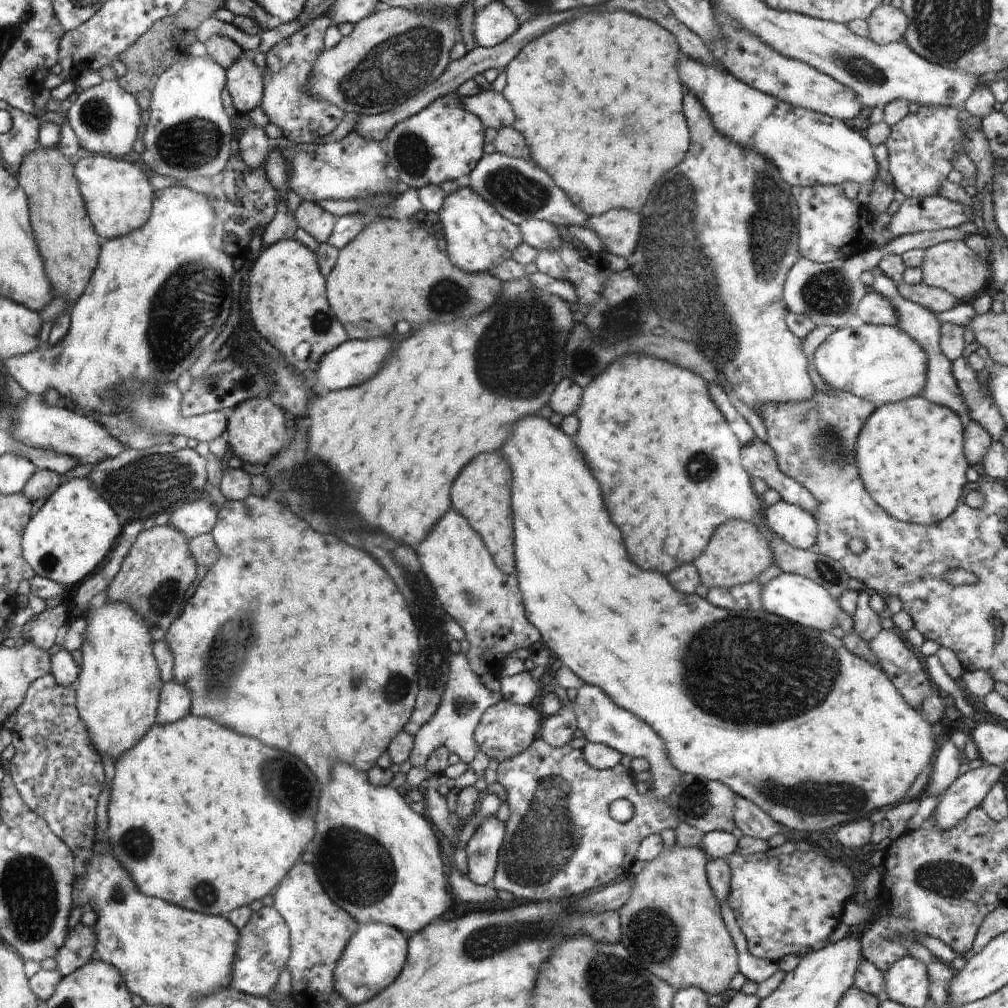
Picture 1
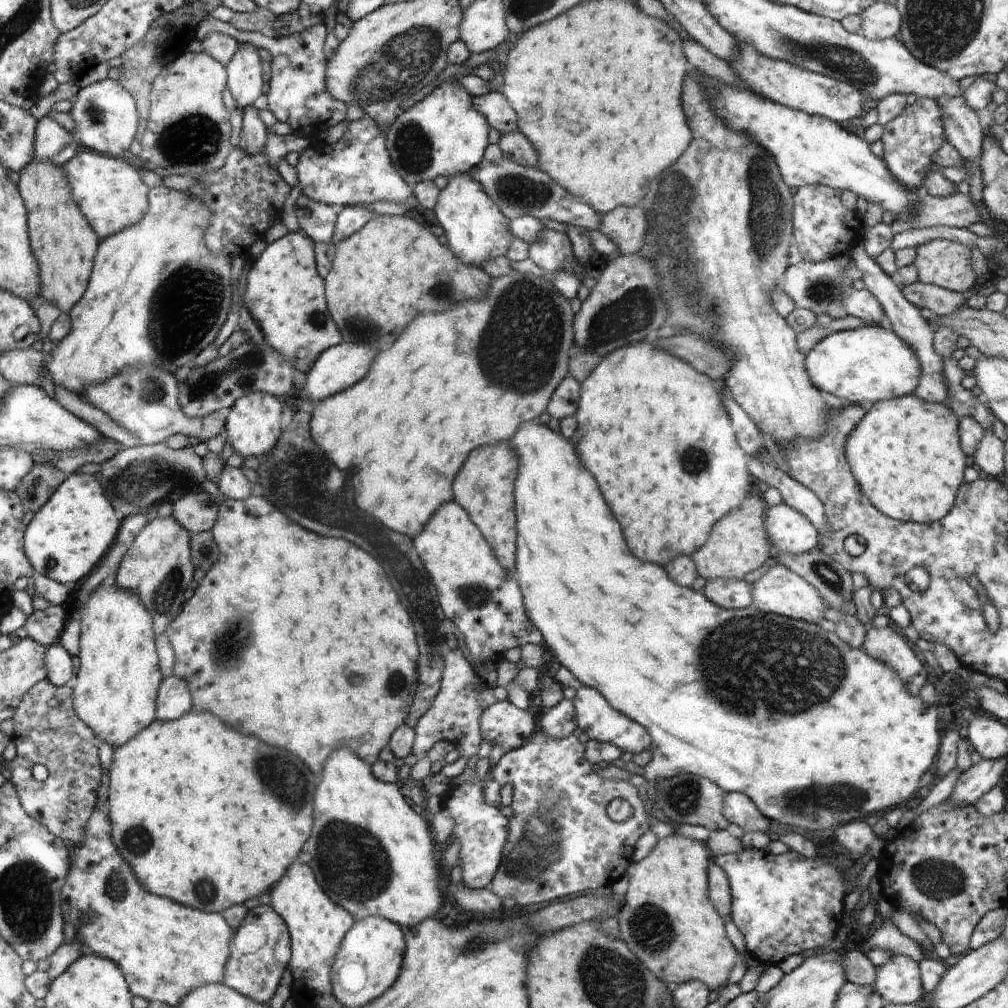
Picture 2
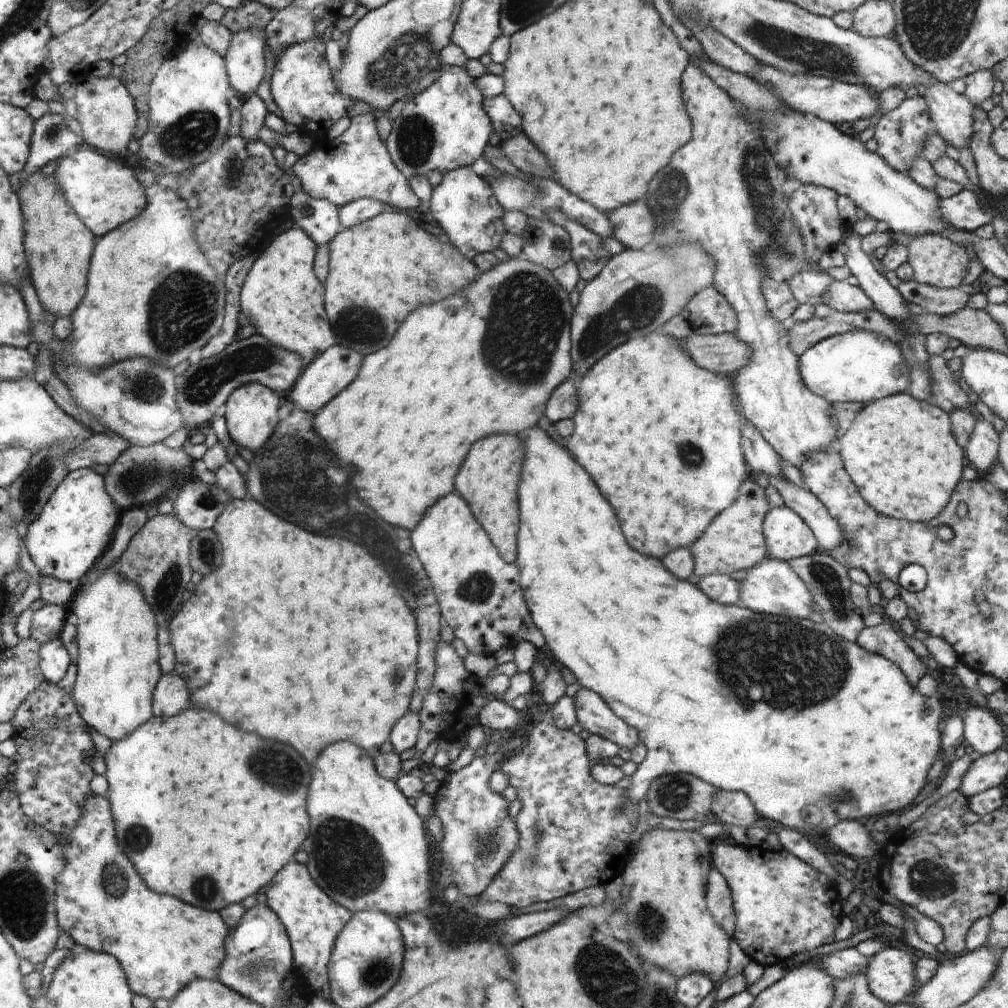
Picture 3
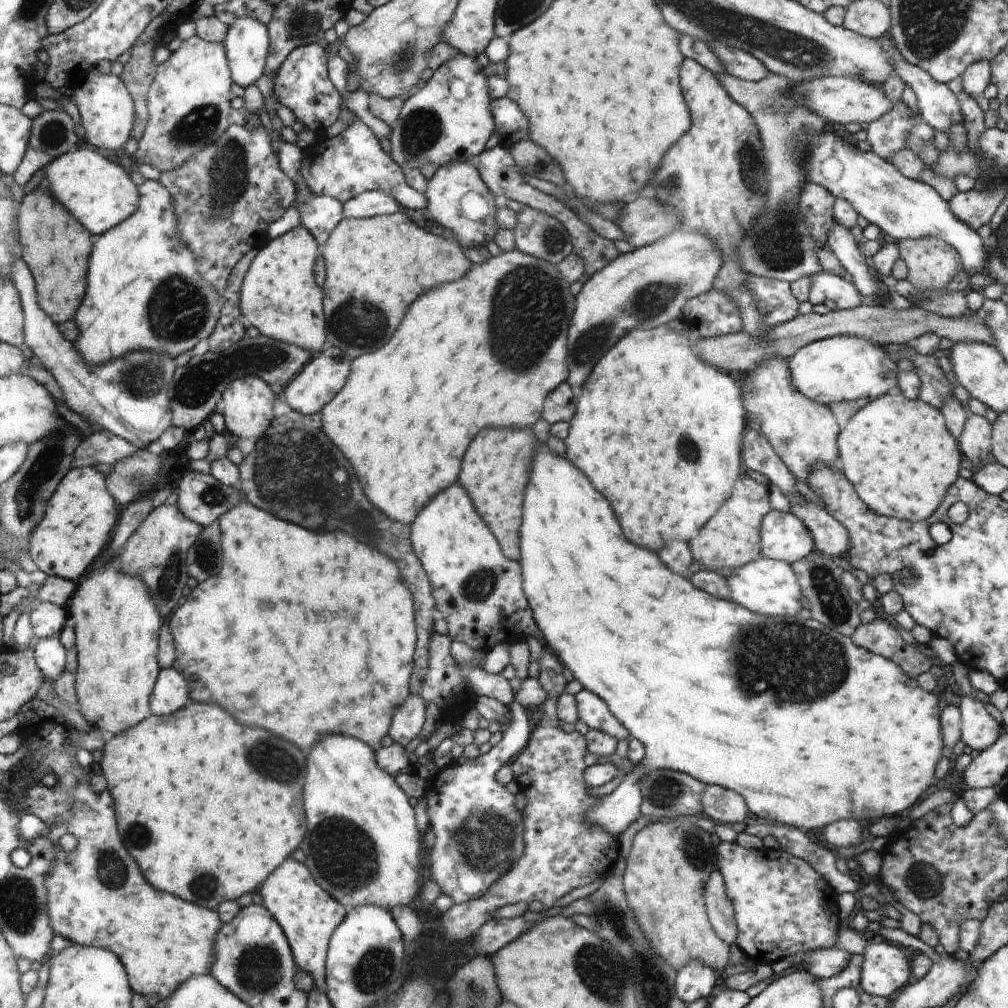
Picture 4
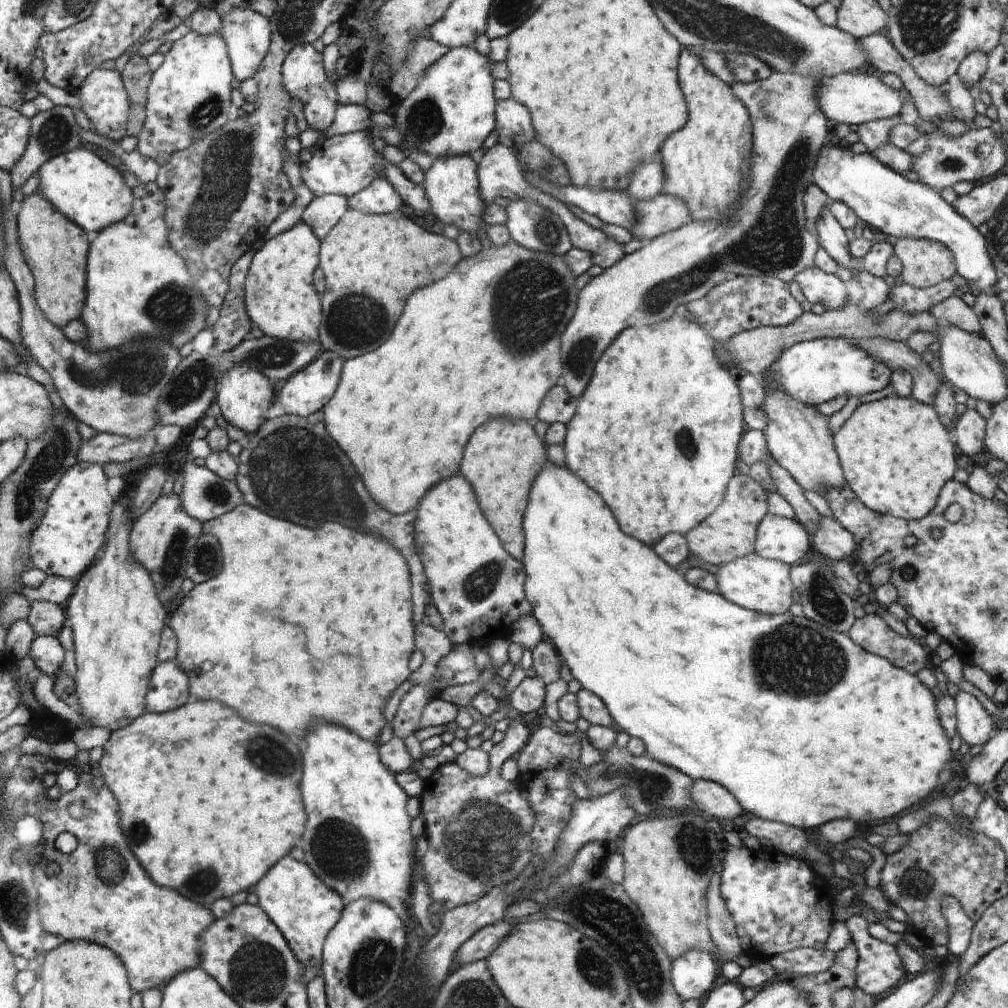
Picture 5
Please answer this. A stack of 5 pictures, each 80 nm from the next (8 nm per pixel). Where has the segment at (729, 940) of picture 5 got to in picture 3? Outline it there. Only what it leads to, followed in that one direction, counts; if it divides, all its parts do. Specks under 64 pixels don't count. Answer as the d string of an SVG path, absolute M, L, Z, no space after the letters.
M716 867L710 869L705 899L713 919L732 936L735 931L735 912L730 887Z

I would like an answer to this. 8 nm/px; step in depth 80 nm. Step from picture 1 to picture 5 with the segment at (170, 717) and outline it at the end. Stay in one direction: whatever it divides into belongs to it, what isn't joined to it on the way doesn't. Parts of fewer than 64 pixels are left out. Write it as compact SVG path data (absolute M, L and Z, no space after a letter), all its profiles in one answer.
M175 661L155 666L145 696L145 712L165 713L191 700L189 680Z

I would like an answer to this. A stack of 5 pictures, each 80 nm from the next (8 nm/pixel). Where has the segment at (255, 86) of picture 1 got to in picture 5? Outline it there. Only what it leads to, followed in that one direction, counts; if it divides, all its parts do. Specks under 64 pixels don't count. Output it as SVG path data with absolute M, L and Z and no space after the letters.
M232 9L221 19L221 23L220 34L227 42L228 54L231 54L232 70L235 71L236 78L242 82L254 77L271 43L269 19L250 9Z

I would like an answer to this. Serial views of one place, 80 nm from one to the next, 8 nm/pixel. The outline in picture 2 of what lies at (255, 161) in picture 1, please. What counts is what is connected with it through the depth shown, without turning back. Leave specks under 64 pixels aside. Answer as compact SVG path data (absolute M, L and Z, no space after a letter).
M246 106L242 110L242 133L240 134L239 148L246 150L247 154L260 154L264 151L264 140L266 140L266 126L260 120L260 109L252 106Z

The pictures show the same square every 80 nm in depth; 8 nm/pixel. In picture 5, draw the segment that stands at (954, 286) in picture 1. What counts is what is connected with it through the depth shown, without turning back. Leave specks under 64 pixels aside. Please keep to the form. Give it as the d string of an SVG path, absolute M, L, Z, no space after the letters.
M900 237L893 249L903 264L903 282L910 286L925 289L957 273L955 256L941 242Z

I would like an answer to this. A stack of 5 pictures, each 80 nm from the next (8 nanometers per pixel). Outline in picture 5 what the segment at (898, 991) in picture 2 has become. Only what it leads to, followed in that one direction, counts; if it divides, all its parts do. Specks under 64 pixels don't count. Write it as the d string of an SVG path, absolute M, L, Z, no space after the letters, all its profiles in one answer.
M856 913L849 916L845 921L859 954L859 961L856 967L857 988L874 997L880 996L880 994L884 994L884 992L888 992L894 986L899 985L900 978L904 976L906 970L895 945L872 937L868 933L869 922L861 914Z

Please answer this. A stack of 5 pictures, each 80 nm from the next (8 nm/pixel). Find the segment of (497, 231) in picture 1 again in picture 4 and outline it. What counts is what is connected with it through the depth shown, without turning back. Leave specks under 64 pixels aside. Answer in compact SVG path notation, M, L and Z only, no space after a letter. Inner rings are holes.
M474 162L452 163L447 167L438 167L434 177L427 181L425 194L427 198L426 207L432 218L444 228L449 228L454 232L453 239L463 250L480 245L486 246L496 236L499 227L495 215L501 204L482 180ZM468 194L480 194L484 198L482 206L462 206L462 198L468 196Z

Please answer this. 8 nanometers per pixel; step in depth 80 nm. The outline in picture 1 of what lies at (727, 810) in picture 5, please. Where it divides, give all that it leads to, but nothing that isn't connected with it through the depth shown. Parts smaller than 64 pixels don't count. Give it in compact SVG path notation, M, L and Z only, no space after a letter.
M735 796L732 818L735 826L752 838L768 841L774 834L782 832L779 822L774 822L759 806L742 796Z

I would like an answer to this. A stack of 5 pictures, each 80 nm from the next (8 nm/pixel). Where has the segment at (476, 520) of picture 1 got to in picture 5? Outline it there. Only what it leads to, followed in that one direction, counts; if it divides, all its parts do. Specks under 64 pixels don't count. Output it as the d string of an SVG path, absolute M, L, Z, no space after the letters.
M517 419L488 420L472 434L460 474L474 489L486 520L498 535L504 550L516 560L523 560L523 516L529 501L529 492L540 469L548 461L547 445L536 435L534 422Z

